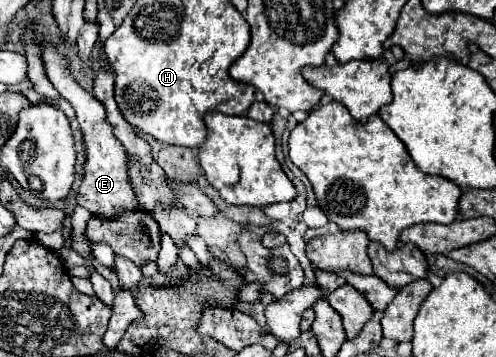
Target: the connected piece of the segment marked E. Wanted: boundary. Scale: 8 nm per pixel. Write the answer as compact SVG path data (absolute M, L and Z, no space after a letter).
M54 44L42 46L42 62L48 80L60 92L60 96L66 98L76 110L76 118L84 136L86 160L84 160L84 176L76 194L76 202L86 210L90 210L94 216L102 216L102 218L116 218L126 210L146 210L136 200L136 194L128 180L128 166L126 166L128 154L124 152L124 146L118 142L118 138L112 134L112 126L106 120L104 106L92 94L80 88L80 84L76 84L74 76L68 70L68 58L62 56Z

